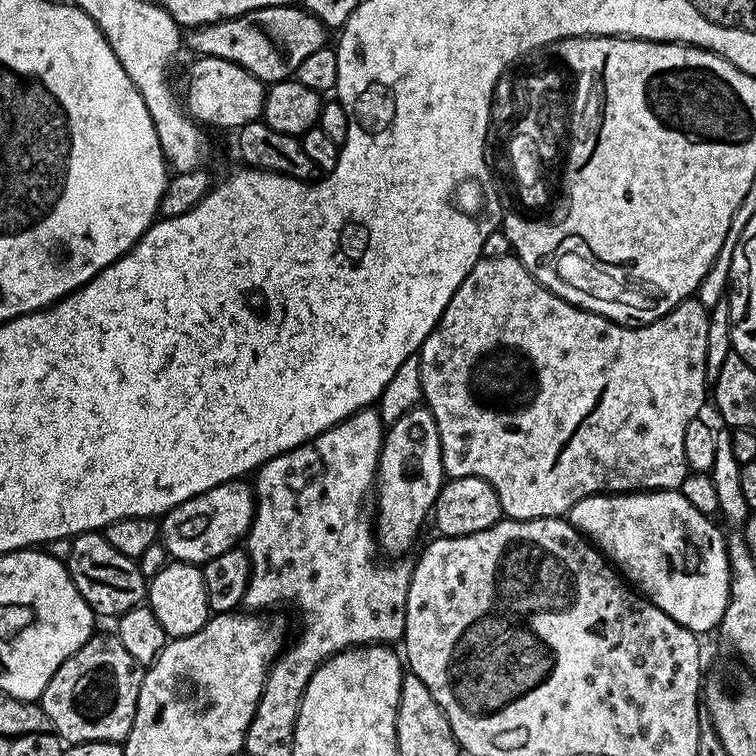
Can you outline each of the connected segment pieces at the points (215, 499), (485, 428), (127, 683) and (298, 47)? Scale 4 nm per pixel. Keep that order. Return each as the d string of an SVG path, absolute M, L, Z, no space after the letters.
M243 479L227 480L167 513L162 520L162 544L172 560L202 566L226 550L237 547L247 537L256 516L256 497L251 483Z
M515 255L482 258L470 270L470 274L466 274L462 286L458 286L458 290L450 298L446 310L440 315L438 327L424 339L424 346L418 353L423 399L438 426L445 473L452 478L482 478L496 491L500 511L510 520L560 518L587 496L679 489L690 471L682 450L682 438L686 438L686 426L690 426L690 422L701 415L700 407L704 404L704 396L706 400L706 389L710 384L706 366L709 309L704 308L697 298L689 298L662 318L648 324L629 326L624 322L607 320L597 312L587 312L571 299L563 300L556 295L560 294L542 286L539 279L530 275L526 266Z
M93 634L74 655L66 658L50 678L38 701L50 718L52 729L69 745L95 740L123 742L128 739L138 706L141 665L126 651L115 634Z
M285 3L277 8L259 8L241 16L231 16L229 20L193 28L187 33L186 48L188 44L197 57L229 60L250 70L259 80L275 82L291 77L306 54L314 54L314 50L325 47L329 43L327 34L324 23L311 12L300 6L291 8Z

